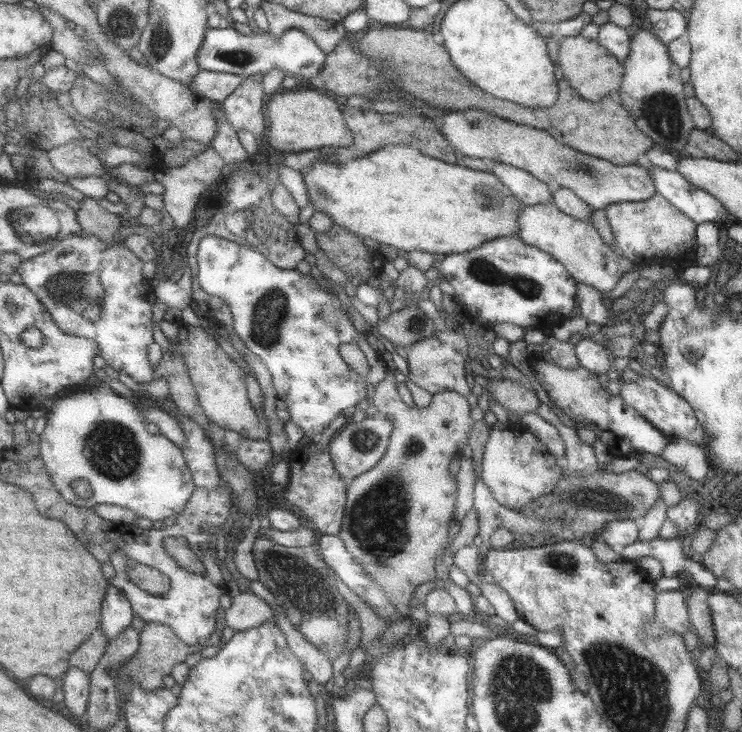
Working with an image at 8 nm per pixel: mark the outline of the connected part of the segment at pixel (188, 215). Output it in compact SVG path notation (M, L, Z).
M208 147L205 152L193 156L183 166L162 165L154 170L154 176L165 189L162 195L165 208L171 214L171 218L175 220L176 230L189 226L195 220L195 209L199 205L199 199L203 197L203 192L207 188L214 185L215 182L221 180L221 168L225 166L225 160L217 150Z

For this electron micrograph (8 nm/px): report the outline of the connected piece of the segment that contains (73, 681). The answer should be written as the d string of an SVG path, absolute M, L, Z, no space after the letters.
M72 666L63 677L64 705L73 716L86 716L91 696L91 674Z

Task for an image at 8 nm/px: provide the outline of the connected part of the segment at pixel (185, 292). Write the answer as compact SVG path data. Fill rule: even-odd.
M187 271L179 282L169 282L168 278L159 278L154 285L154 297L159 298L168 308L187 308L191 306L193 298L193 271Z

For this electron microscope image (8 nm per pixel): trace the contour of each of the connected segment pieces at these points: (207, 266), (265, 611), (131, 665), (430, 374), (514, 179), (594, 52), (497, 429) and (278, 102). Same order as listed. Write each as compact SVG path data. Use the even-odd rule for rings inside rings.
M215 235L205 236L200 242L198 259L199 286L207 294L221 298L229 306L233 316L232 333L244 340L265 361L273 376L278 398L289 406L290 422L296 423L307 437L317 439L335 418L342 415L345 408L351 408L359 400L365 399L365 388L369 384L378 384L385 377L389 369L380 352L369 346L365 334L353 328L351 318L343 310L339 296L323 290L317 278L309 272L302 274L297 269L287 270L275 266L270 258L254 247L240 245ZM343 343L355 344L363 352L369 364L366 376L356 374L343 362L340 352Z
M234 591L231 599L231 606L225 612L226 624L236 631L251 630L265 624L265 622L276 622L275 609L259 597L253 591Z
M157 622L146 623L140 632L141 648L137 655L133 656L121 670L121 678L131 678L133 682L139 682L145 690L165 688L165 679L180 663L185 663L187 656L199 652L202 645L188 645L179 638L179 635L167 624Z
M451 329L436 330L431 336L417 340L405 348L406 365L409 370L407 379L431 395L445 390L451 390L464 397L473 394L467 380L465 380L465 374L463 374L463 365L467 358L467 346L465 336Z
M495 161L489 172L524 205L551 203L551 192L547 184L540 182L526 170Z
M569 36L563 38L556 51L556 66L562 70L562 78L567 80L581 98L591 102L597 102L605 98L609 92L619 90L621 77L623 77L623 66L615 57L607 54L606 51L593 40L587 40L583 36Z
M497 423L489 432L482 455L480 479L499 504L518 512L529 501L549 493L555 487L563 475L562 470L535 434L530 434L520 424L510 423Z
M322 90L273 94L267 102L269 128L266 140L268 147L279 154L315 150L326 147L346 147L354 142L354 135L343 122L343 108Z

